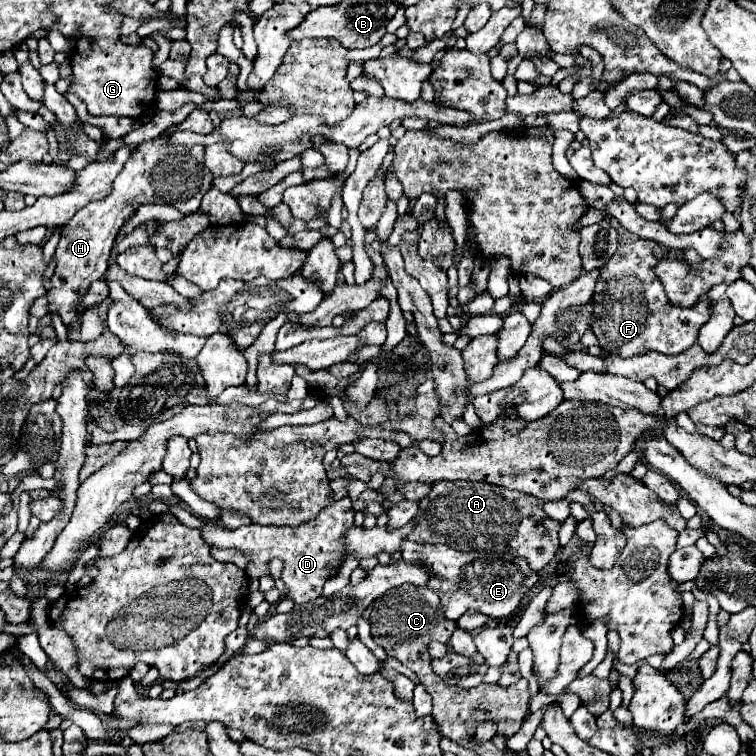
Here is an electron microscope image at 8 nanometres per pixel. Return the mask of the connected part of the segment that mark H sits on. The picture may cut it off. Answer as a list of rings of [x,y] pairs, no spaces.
[[[162,132],[158,138],[138,144],[122,172],[116,176],[110,196],[90,202],[78,210],[66,226],[60,228],[52,290],[46,296],[50,300],[50,312],[58,312],[66,326],[80,330],[80,316],[84,308],[78,306],[78,302],[90,284],[106,274],[108,258],[118,230],[140,204],[170,204],[182,214],[194,214],[200,208],[202,196],[212,188],[212,172],[202,172],[204,156],[170,156],[178,152],[186,154],[186,148],[172,146],[168,138],[170,136]]]

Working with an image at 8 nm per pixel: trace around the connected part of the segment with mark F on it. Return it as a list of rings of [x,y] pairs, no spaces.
[[[626,228],[618,232],[618,250],[600,270],[600,278],[596,282],[594,292],[594,322],[592,332],[596,334],[604,354],[618,354],[622,358],[630,358],[636,354],[646,354],[650,350],[662,354],[680,354],[688,350],[696,338],[698,330],[710,318],[708,296],[700,298],[700,304],[694,308],[672,306],[664,294],[664,288],[656,274],[652,272],[658,262],[652,250],[658,246],[652,240],[644,240]]]

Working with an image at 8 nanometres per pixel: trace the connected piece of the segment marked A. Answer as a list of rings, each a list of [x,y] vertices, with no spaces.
[[[436,482],[432,484],[430,494],[426,494],[420,502],[418,502],[418,514],[416,518],[412,518],[412,522],[408,522],[404,528],[398,530],[388,530],[388,528],[358,528],[352,526],[350,532],[344,538],[346,544],[346,554],[354,554],[356,558],[364,558],[364,556],[376,556],[378,552],[388,552],[394,554],[400,550],[400,542],[404,538],[418,542],[418,544],[446,544],[454,550],[478,550],[478,552],[510,552],[512,556],[524,558],[528,562],[528,566],[534,572],[540,572],[560,550],[560,542],[558,542],[558,530],[560,530],[560,522],[548,518],[542,510],[542,500],[530,496],[530,494],[522,494],[516,490],[508,490],[508,488],[500,488],[500,486],[492,486],[492,484],[484,484],[484,482]]]

